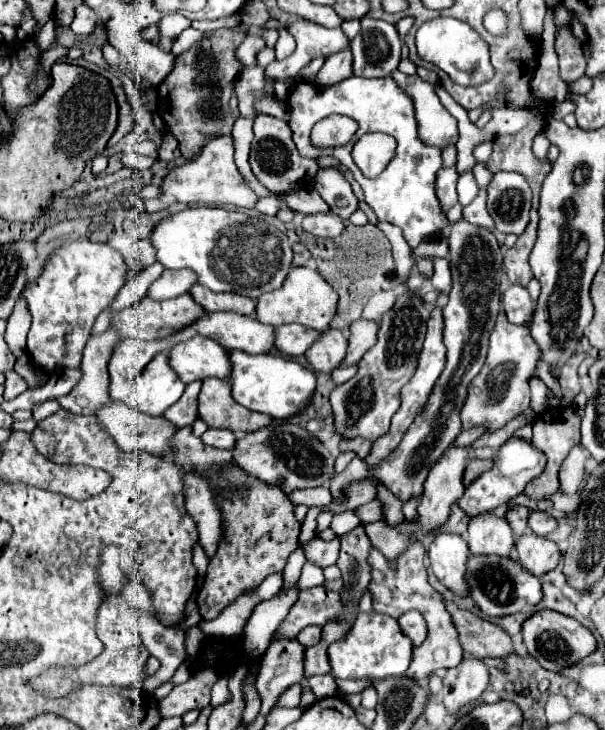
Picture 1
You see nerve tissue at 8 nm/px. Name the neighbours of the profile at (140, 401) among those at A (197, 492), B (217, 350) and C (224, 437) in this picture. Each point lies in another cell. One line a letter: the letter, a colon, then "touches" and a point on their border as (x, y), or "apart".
A: apart
B: touches (174, 371)
C: apart

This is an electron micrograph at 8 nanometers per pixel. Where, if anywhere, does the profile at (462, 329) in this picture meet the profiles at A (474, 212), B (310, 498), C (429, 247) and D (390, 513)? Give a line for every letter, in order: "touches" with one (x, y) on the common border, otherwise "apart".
A: touches (477, 225)
B: touches (330, 492)
C: touches (447, 246)
D: touches (391, 491)

